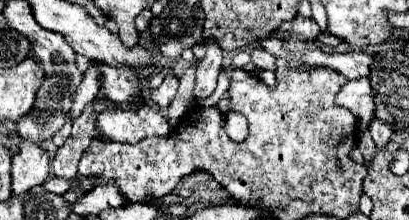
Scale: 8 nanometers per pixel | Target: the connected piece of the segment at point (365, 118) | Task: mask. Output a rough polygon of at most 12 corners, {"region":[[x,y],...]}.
{"region":[[369,78],[349,80],[337,102],[353,112],[359,136],[375,118]]}

